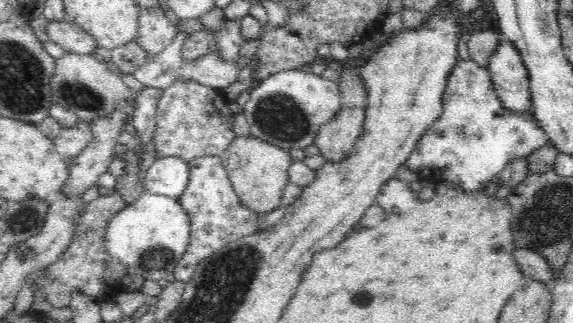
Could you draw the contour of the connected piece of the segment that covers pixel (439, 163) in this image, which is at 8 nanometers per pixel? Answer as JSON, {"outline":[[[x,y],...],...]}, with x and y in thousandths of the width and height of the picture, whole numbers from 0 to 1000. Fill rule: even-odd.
{"outline":[[[799,183],[773,291],[773,344],[747,402],[731,427],[707,508],[726,533],[733,567],[792,563],[806,588],[841,588],[857,579],[864,545],[904,483],[923,483],[934,464],[958,449],[960,433],[935,375],[927,341],[887,341],[869,303],[857,251],[857,223],[827,186]]]}

